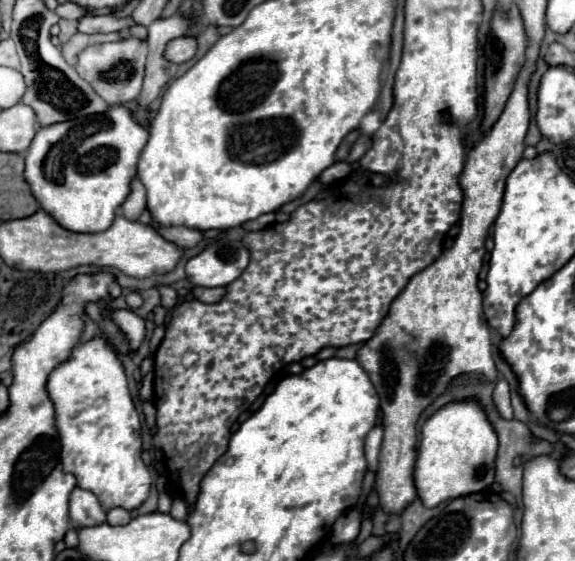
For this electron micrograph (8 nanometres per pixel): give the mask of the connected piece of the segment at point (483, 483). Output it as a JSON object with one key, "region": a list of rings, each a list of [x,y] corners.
{"region":[[[453,401],[429,417],[421,429],[421,445],[415,463],[415,487],[425,507],[469,493],[485,491],[495,481],[497,435],[479,403]]]}

